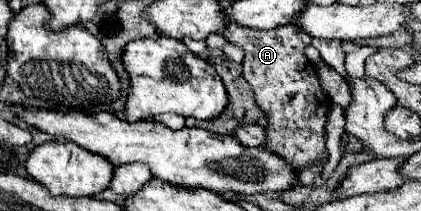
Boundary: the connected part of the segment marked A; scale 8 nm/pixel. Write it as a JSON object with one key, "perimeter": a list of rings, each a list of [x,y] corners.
{"perimeter":[[[231,22],[223,36],[245,50],[243,76],[255,92],[257,104],[269,116],[267,126],[267,148],[285,158],[295,170],[301,170],[309,162],[315,162],[321,156],[327,156],[325,148],[325,122],[331,108],[331,100],[323,92],[317,68],[305,56],[305,48],[311,44],[311,36],[299,30],[295,24],[255,30]]]}

